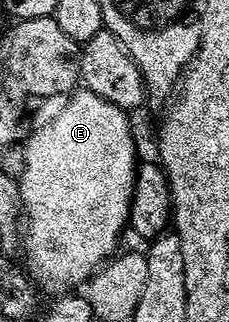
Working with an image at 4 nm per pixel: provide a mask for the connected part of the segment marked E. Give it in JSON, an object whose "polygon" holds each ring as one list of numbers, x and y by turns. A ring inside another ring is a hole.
{"polygon":[[84,86,55,104,58,105,39,118,34,133,32,130,24,141,24,172,17,178,24,217,20,248,23,253,26,251,24,268,29,279,43,293,66,294,77,289,77,284,85,285,115,255,118,235,128,228,134,173,140,156,134,153,134,132,126,117,127,109,100,98,100,94,92,94]]}

